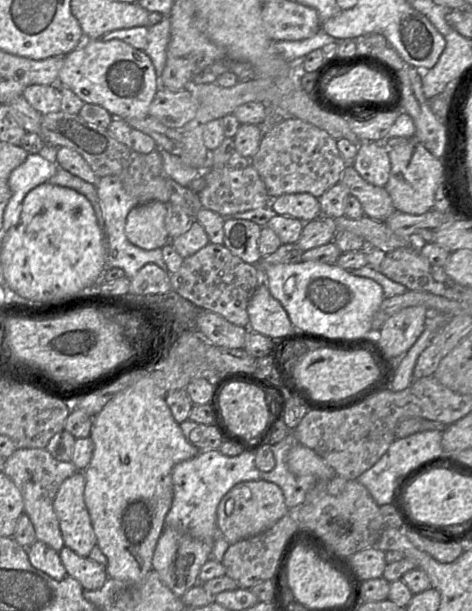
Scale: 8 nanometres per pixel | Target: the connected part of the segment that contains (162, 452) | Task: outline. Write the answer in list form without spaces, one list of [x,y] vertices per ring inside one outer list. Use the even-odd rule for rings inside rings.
[[[143,377],[135,384],[120,391],[103,409],[93,418],[90,437],[94,443],[91,461],[83,471],[85,476],[84,501],[90,515],[92,526],[96,534],[97,546],[107,557],[106,572],[108,578],[122,580],[127,583],[142,584],[147,574],[153,569],[152,560],[157,542],[165,528],[165,519],[173,501],[173,468],[180,462],[191,459],[200,453],[200,450],[191,444],[184,436],[180,424],[174,419],[170,408],[165,401],[166,393],[156,386],[151,377]]]

